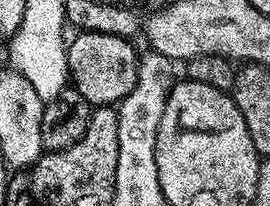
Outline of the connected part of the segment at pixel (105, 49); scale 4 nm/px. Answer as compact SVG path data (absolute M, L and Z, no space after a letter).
M80 32L76 38L67 43L65 52L67 54L67 64L69 77L73 87L82 94L89 105L95 107L107 107L115 105L124 99L124 96L133 88L133 82L136 80L136 71L134 65L134 54L131 44L125 37L118 35L102 34L101 32Z

